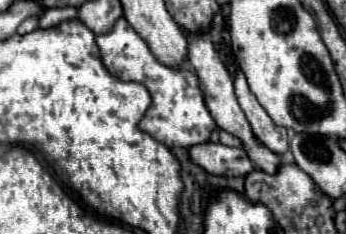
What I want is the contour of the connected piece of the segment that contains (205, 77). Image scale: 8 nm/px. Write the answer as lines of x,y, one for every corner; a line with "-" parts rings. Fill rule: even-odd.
209,32
193,34
193,38
187,36
187,44
189,44
187,62
193,66
193,72
197,74
199,88
201,88
201,92
203,92
205,104
207,104
207,108
209,108
213,120
217,122
217,126
219,126
221,130
231,132
231,134
235,134
237,138
243,140
243,146
247,148
247,154
249,154
251,162
253,162
257,168
261,168
261,170
273,174
273,170
277,170
277,166
279,166
279,162
281,162
281,156
279,156
279,154
273,154
271,150
267,150
265,146
261,146
261,144
255,140
255,136
253,136
253,132
251,132
251,126
249,126
247,118
245,118
245,114
243,114
243,110
241,110
241,106
239,106
239,102
237,102
237,96
235,96
235,92
233,92
233,78
229,76
229,72
227,72
227,68
225,68
225,64
223,64
223,60
221,60
221,54
219,54
219,50
217,50
217,44
215,44
213,36
211,36

